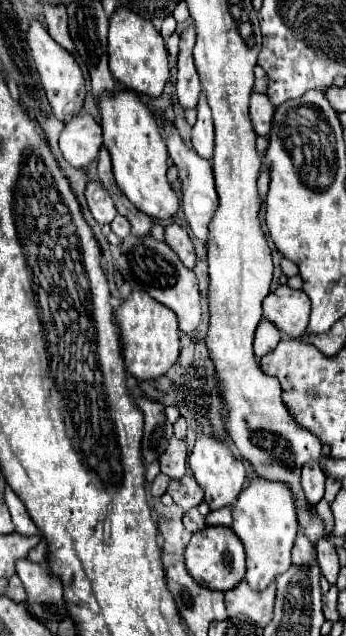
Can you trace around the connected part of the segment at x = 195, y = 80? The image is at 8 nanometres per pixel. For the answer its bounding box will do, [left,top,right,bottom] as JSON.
[177,26,201,110]

